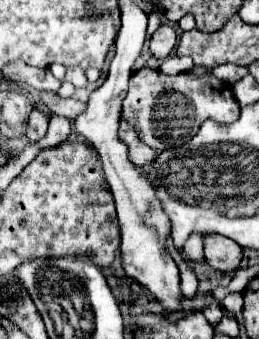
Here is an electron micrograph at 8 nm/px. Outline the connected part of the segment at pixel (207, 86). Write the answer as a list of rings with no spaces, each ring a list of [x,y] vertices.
[[[147,67],[133,73],[129,93],[123,101],[123,119],[137,131],[139,139],[157,153],[187,143],[207,119],[217,123],[237,121],[239,111],[241,107],[233,99],[231,87],[213,75],[191,77],[189,73],[181,73],[171,77]]]

